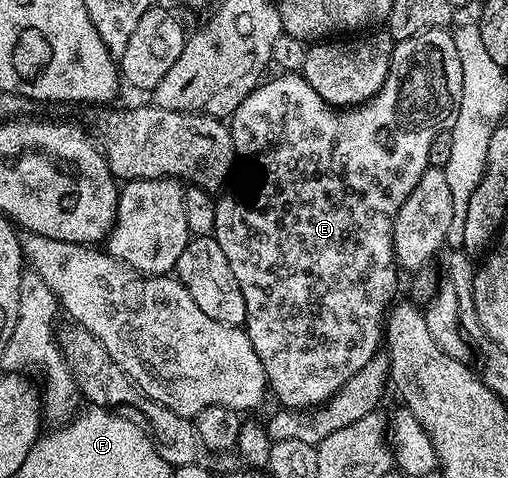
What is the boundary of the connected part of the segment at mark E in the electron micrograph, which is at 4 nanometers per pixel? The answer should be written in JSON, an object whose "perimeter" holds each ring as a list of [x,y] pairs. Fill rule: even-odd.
{"perimeter":[[[436,27],[430,31],[419,33],[410,39],[400,40],[393,48],[393,60],[389,66],[387,77],[373,99],[352,109],[332,107],[300,73],[281,73],[278,79],[266,78],[257,84],[257,88],[245,98],[243,105],[235,109],[227,126],[233,144],[237,150],[237,159],[245,166],[245,188],[238,195],[225,195],[216,200],[214,209],[215,238],[223,249],[224,256],[230,262],[239,289],[243,291],[246,302],[246,317],[243,329],[249,335],[255,353],[259,353],[259,361],[263,361],[263,369],[271,395],[278,399],[285,409],[304,411],[310,407],[318,407],[326,403],[340,387],[347,385],[371,357],[378,354],[383,343],[385,320],[389,308],[394,302],[393,294],[397,291],[397,274],[399,268],[395,249],[393,248],[393,222],[407,197],[419,185],[423,173],[429,168],[431,141],[452,124],[459,101],[463,97],[463,65],[459,65],[459,52],[455,50],[455,41],[448,30]]]}

